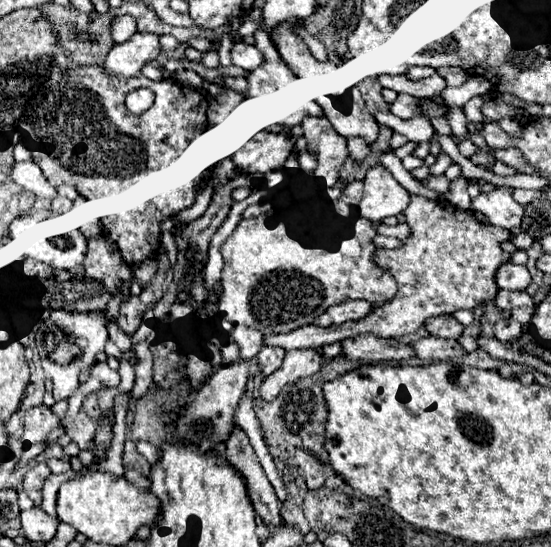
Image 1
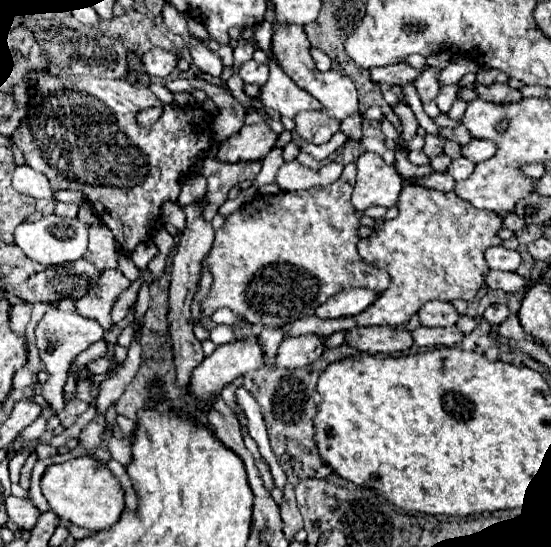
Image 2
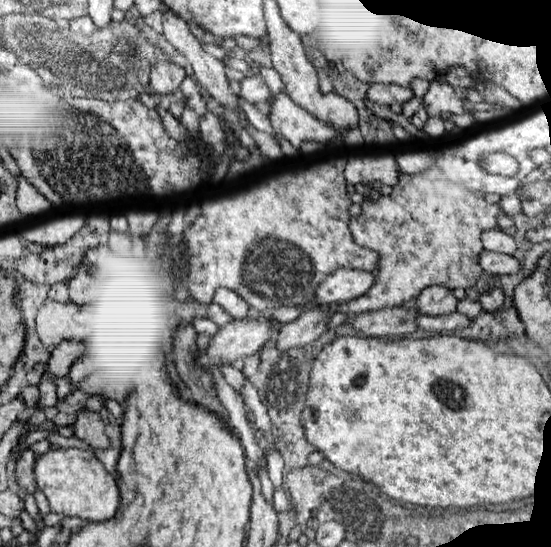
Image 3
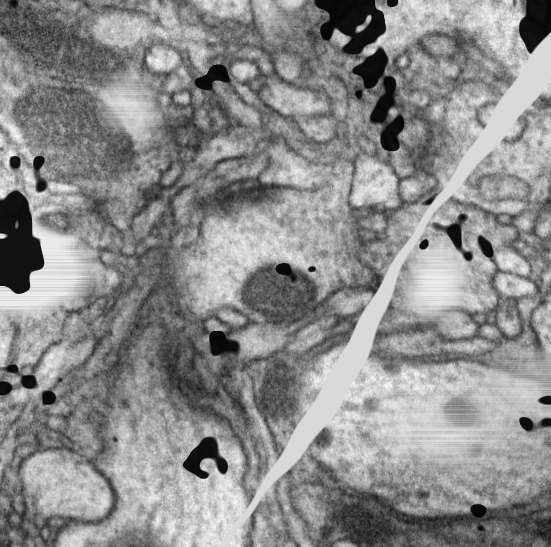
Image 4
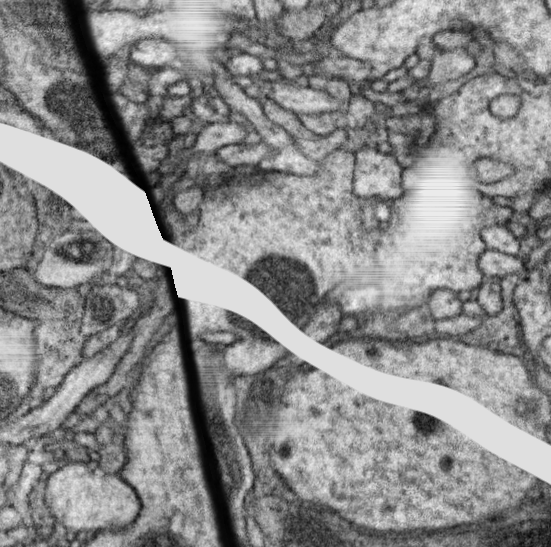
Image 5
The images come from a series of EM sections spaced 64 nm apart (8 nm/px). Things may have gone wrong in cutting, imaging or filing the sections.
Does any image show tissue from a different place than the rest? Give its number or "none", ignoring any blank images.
none

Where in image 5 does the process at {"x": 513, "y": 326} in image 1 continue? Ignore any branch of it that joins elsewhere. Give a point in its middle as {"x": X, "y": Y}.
{"x": 489, "y": 295}

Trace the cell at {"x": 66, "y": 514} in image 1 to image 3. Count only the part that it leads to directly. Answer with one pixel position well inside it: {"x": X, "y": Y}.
{"x": 77, "y": 484}

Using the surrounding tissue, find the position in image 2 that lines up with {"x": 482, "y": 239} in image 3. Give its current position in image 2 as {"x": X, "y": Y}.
{"x": 486, "y": 254}

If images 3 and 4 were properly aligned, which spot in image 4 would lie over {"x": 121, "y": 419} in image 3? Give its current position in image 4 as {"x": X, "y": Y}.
{"x": 114, "y": 422}

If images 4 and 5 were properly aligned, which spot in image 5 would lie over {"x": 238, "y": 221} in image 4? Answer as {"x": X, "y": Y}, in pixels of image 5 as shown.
{"x": 238, "y": 206}

